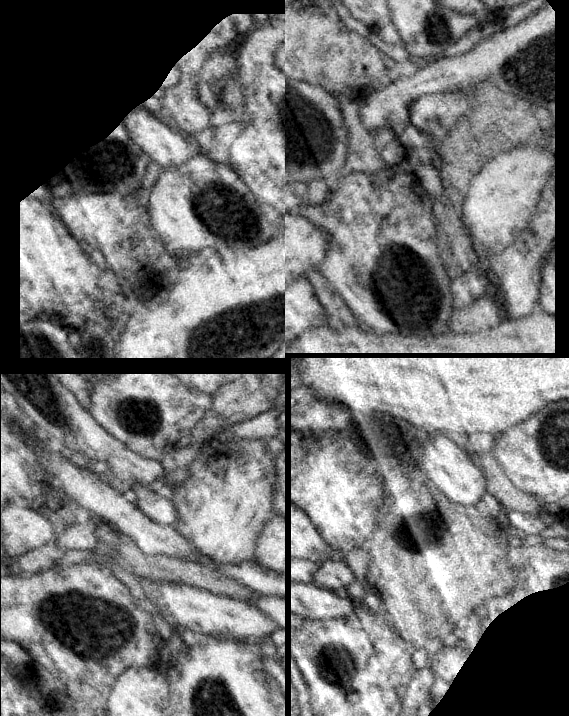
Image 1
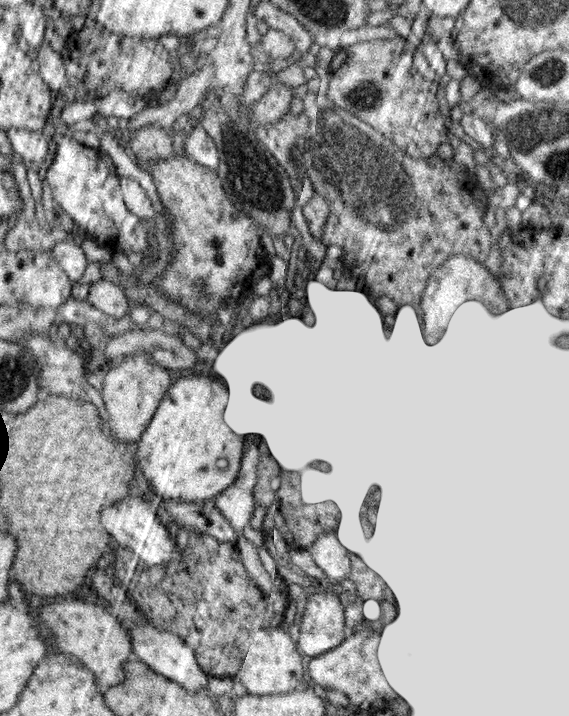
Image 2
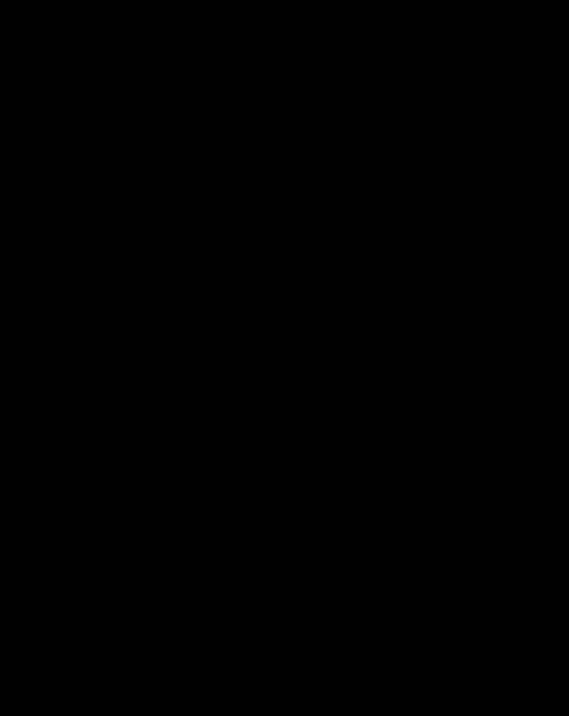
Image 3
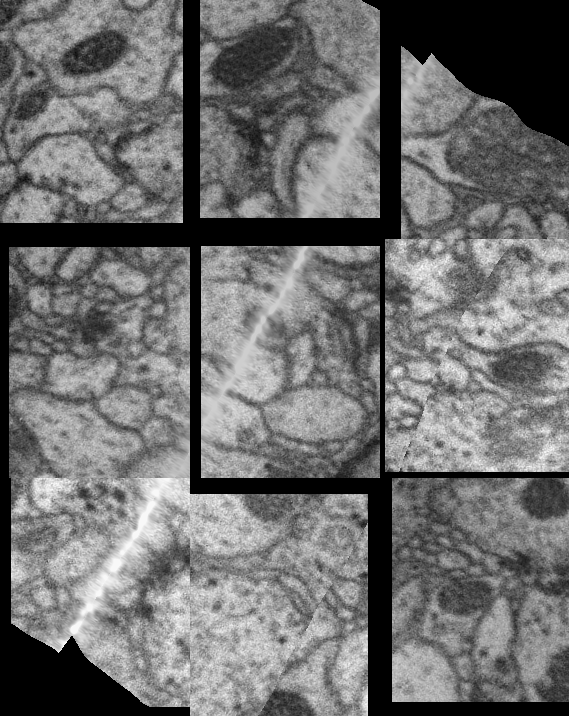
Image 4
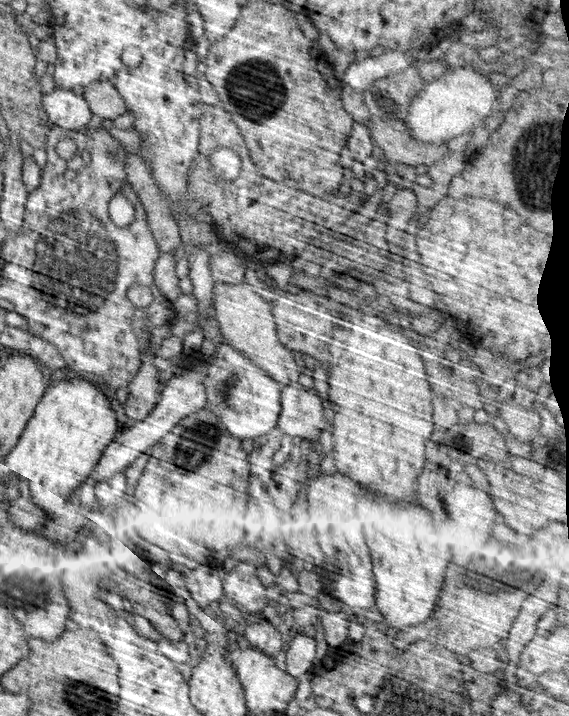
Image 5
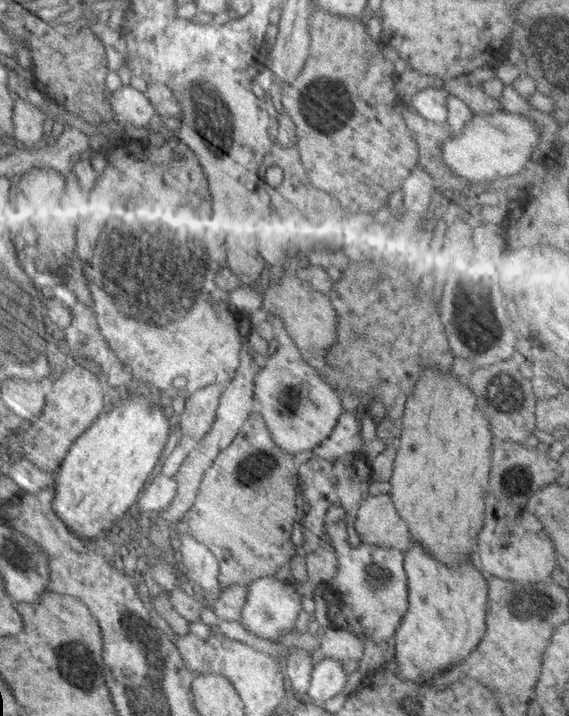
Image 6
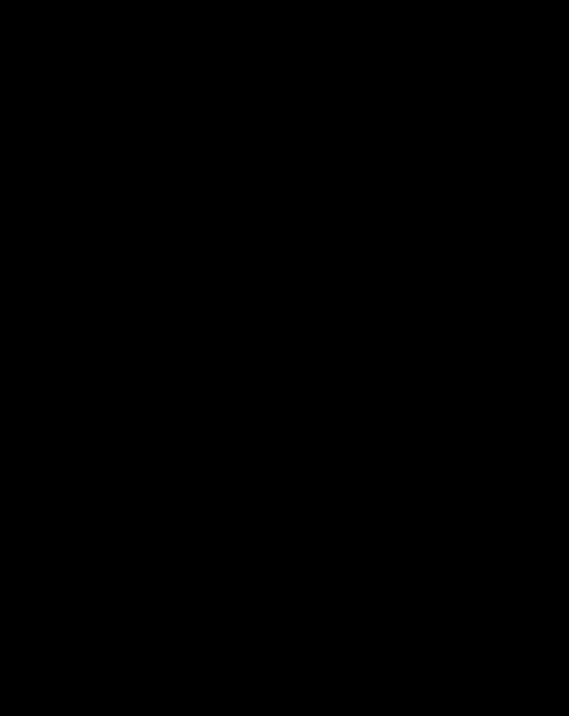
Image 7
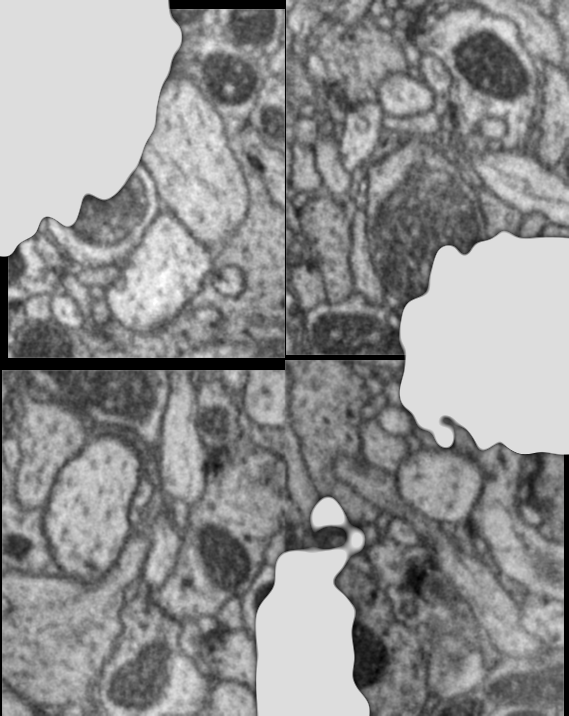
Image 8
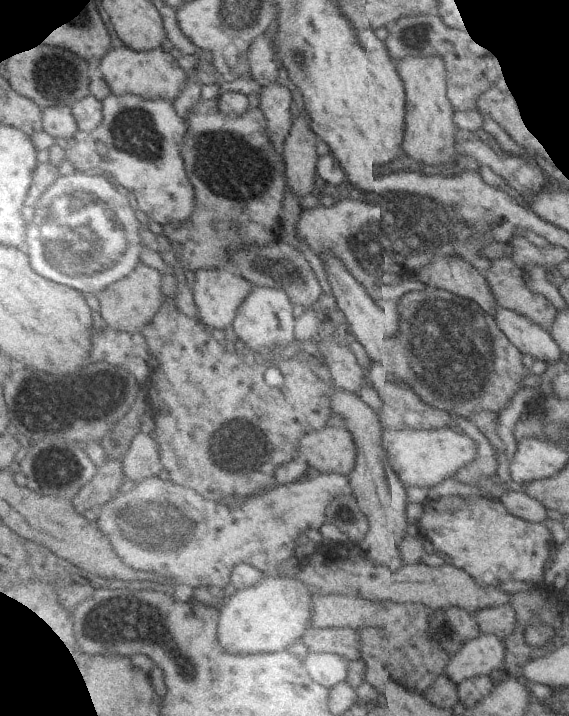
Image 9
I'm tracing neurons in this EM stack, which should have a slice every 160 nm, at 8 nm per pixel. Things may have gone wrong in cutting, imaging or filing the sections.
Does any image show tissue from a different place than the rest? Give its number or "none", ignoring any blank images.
1

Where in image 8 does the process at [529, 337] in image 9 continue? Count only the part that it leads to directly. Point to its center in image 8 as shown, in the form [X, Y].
[328, 162]

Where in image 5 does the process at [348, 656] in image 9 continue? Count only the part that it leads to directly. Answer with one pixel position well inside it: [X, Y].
[397, 143]

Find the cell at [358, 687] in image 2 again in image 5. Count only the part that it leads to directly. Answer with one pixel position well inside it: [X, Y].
[269, 689]

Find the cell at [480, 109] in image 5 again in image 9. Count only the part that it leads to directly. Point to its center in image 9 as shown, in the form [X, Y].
[271, 616]

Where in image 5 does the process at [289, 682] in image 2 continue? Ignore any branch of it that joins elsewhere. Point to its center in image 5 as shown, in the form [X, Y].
[214, 688]

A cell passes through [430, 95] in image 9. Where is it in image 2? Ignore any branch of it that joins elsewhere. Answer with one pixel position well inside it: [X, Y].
[132, 390]

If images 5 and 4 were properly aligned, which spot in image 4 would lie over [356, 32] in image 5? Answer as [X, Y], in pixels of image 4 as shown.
[535, 611]

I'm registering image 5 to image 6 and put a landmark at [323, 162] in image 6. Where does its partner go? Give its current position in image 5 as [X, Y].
[258, 149]

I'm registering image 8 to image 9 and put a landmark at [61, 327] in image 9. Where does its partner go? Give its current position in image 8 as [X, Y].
[169, 140]

